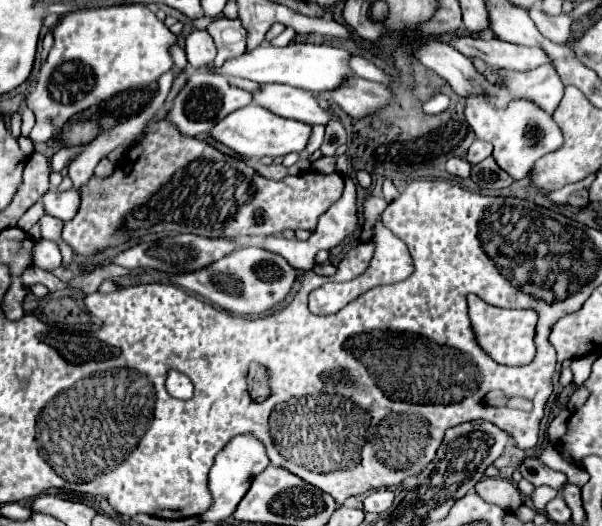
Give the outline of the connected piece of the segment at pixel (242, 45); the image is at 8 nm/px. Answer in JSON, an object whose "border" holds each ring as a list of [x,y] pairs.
{"border":[[[216,20],[206,30],[210,32],[210,36],[214,38],[214,44],[218,48],[214,66],[222,66],[228,58],[238,56],[246,50],[248,34],[240,20]]]}

